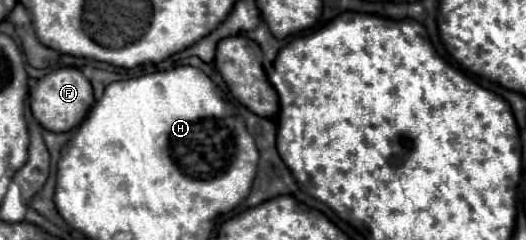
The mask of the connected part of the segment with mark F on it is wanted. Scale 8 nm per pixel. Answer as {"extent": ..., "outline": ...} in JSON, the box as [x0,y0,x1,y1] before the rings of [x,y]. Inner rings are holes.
{"extent":[29,67,94,133],"outline":[[[62,67],[62,69],[56,69],[56,71],[44,75],[29,94],[29,105],[30,109],[32,109],[32,115],[38,119],[38,123],[44,129],[54,131],[54,133],[70,131],[76,125],[80,125],[82,119],[86,117],[86,113],[90,111],[92,103],[94,103],[92,85],[82,75],[82,71],[76,69],[76,67]]]}

